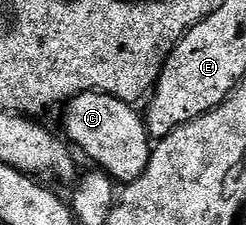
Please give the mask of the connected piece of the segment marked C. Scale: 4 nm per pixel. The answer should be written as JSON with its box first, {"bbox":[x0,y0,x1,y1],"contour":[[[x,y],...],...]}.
{"bbox":[64,91,151,184],"contour":[[[84,91],[64,104],[66,140],[118,184],[133,183],[149,164],[151,140],[142,112],[102,91]]]}

